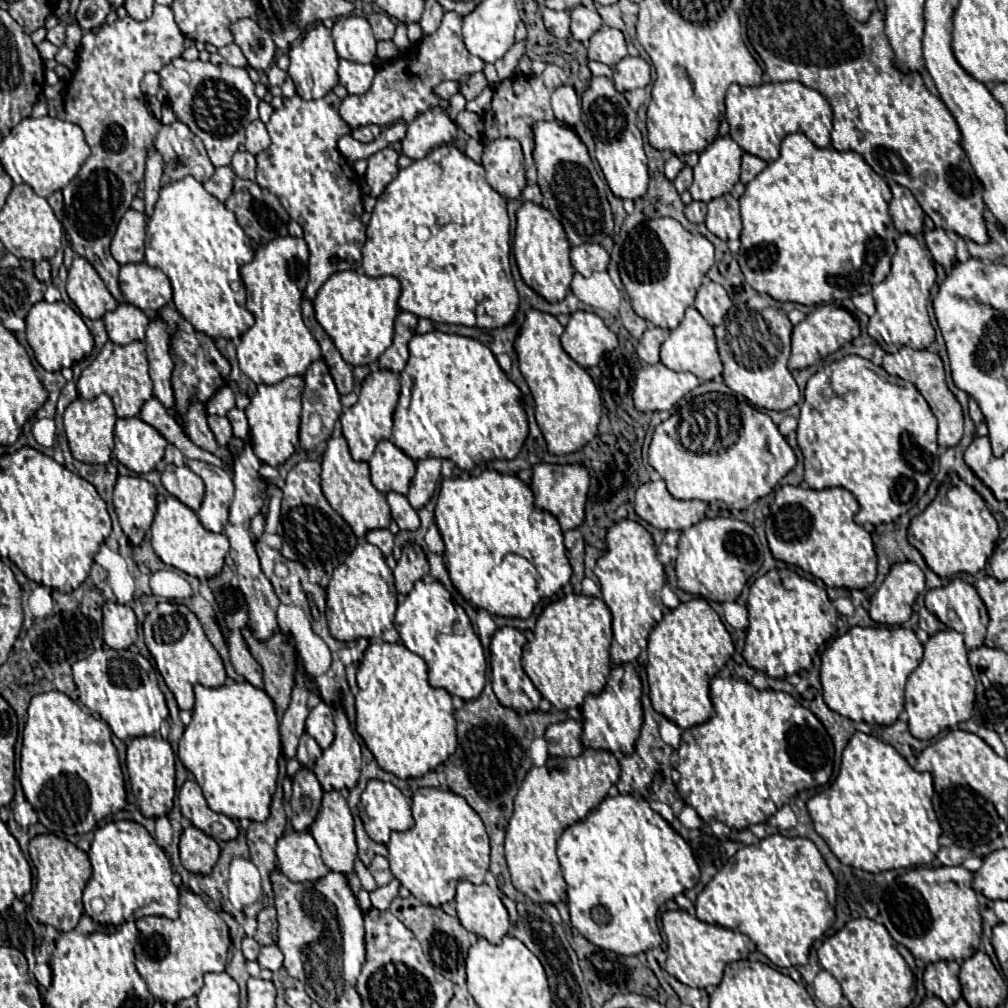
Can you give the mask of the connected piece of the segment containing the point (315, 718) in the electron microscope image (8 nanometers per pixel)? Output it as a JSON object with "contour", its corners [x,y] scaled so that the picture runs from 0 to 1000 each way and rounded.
{"contour":[[[317,695],[304,713],[304,727],[312,731],[319,743],[325,743],[331,735],[331,703]]]}

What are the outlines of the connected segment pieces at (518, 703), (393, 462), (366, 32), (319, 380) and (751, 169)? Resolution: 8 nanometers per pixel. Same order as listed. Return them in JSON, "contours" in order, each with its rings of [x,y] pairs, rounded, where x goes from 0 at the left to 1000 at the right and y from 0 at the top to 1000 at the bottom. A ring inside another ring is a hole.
{"contours":[[[[500,622],[494,624],[488,632],[486,638],[486,662],[488,662],[488,680],[490,680],[490,688],[494,691],[494,695],[498,695],[498,699],[502,699],[504,703],[510,705],[536,705],[536,695],[538,689],[534,688],[534,684],[528,680],[528,676],[524,674],[524,670],[518,664],[516,652],[518,652],[518,642],[522,638],[522,632],[518,626],[508,624],[508,622]]],[[[377,438],[367,455],[369,479],[377,489],[393,487],[397,491],[403,491],[403,485],[411,473],[411,461],[413,459],[389,438]]],[[[341,17],[329,27],[333,53],[351,63],[369,63],[373,57],[373,39],[361,17]]],[[[321,356],[313,358],[306,364],[302,372],[302,388],[300,388],[300,420],[298,420],[298,443],[304,447],[313,445],[317,439],[323,439],[329,432],[329,426],[339,410],[337,392],[333,388],[331,376],[327,372],[327,364],[321,362]]],[[[738,152],[736,154],[736,174],[734,174],[734,180],[740,184],[744,182],[756,168],[760,168],[760,160],[756,160],[754,156],[748,156],[744,152]]]]}

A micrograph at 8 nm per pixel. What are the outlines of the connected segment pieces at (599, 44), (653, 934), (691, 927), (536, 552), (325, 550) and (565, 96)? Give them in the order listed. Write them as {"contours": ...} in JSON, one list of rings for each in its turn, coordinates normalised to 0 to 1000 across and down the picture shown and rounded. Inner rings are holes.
{"contours":[[[[595,27],[587,37],[583,45],[583,59],[595,61],[603,66],[611,64],[615,59],[619,59],[621,53],[621,41],[617,31],[607,27]]],[[[627,789],[601,791],[601,793],[597,795],[597,799],[581,811],[581,814],[571,816],[571,818],[565,818],[565,820],[558,826],[558,830],[554,832],[554,852],[558,868],[560,868],[562,878],[563,878],[563,904],[565,904],[565,914],[567,914],[567,918],[569,918],[585,936],[593,938],[595,941],[605,941],[605,943],[617,945],[617,947],[621,947],[621,949],[641,945],[643,941],[649,941],[649,939],[653,939],[653,938],[657,936],[655,922],[653,922],[653,914],[651,914],[651,908],[653,908],[655,898],[661,896],[661,894],[665,894],[665,892],[669,892],[671,888],[679,886],[681,882],[687,882],[687,880],[690,878],[690,872],[694,870],[694,862],[692,862],[692,858],[690,858],[690,854],[688,854],[688,848],[687,848],[685,838],[665,820],[665,816],[661,816],[651,805],[645,803],[643,795],[639,795],[639,793],[637,793],[637,795],[631,795]],[[593,900],[599,900],[599,902],[603,904],[603,908],[591,908],[589,902],[593,902]]],[[[661,904],[657,908],[657,922],[663,932],[661,963],[683,979],[700,981],[702,977],[714,977],[718,959],[726,953],[740,951],[743,946],[740,931],[734,924],[698,916],[681,904]]],[[[480,467],[478,471],[474,473],[466,473],[466,475],[440,475],[438,481],[437,481],[437,491],[433,497],[433,503],[431,507],[432,518],[437,525],[437,531],[440,535],[440,541],[442,541],[442,563],[444,563],[444,568],[446,568],[446,574],[450,578],[450,582],[454,584],[454,588],[470,602],[470,604],[480,604],[484,606],[486,610],[496,610],[496,612],[514,612],[514,614],[524,614],[530,606],[530,602],[538,596],[538,594],[544,594],[548,592],[550,588],[554,588],[558,584],[560,578],[565,576],[565,570],[567,570],[567,563],[563,559],[563,553],[562,553],[562,545],[560,545],[560,539],[558,539],[558,525],[554,521],[554,517],[542,509],[542,507],[534,507],[530,503],[530,491],[528,491],[528,485],[524,479],[516,477],[512,471],[496,471],[492,467]]],[[[302,455],[294,459],[284,473],[280,483],[280,509],[278,509],[278,533],[280,533],[280,551],[288,557],[300,557],[304,564],[317,564],[325,570],[343,557],[351,547],[355,535],[349,529],[347,521],[327,503],[319,485],[317,485],[319,461],[312,455]]],[[[558,84],[548,92],[548,108],[554,120],[560,120],[563,124],[569,124],[571,120],[575,120],[577,106],[567,84]]]]}

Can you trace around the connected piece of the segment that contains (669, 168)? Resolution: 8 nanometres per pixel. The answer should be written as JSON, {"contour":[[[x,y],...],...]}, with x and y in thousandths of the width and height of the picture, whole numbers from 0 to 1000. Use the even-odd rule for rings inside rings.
{"contour":[[[667,154],[667,156],[663,156],[663,160],[661,160],[661,176],[665,178],[665,180],[669,180],[671,176],[673,176],[673,172],[677,170],[677,166],[679,166],[679,162],[677,162],[677,158],[675,156],[671,156],[671,154]]]}

